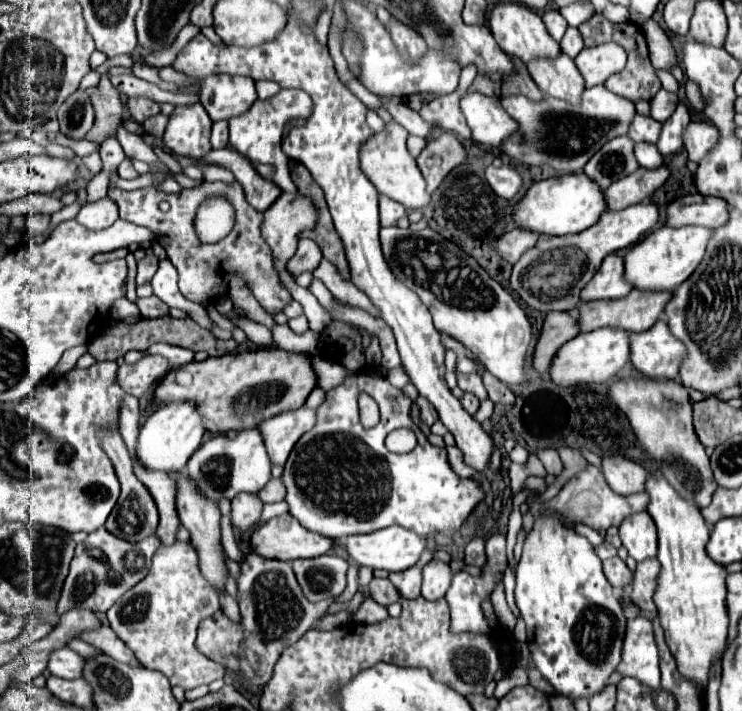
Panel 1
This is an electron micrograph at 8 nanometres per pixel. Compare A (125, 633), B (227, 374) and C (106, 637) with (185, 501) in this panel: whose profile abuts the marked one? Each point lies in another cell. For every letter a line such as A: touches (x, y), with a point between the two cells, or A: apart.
A: touches (199, 570)
B: apart
C: apart

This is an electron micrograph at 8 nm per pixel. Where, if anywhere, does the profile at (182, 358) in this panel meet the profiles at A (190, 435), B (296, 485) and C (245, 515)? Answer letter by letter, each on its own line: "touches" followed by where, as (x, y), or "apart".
A: apart
B: apart
C: apart

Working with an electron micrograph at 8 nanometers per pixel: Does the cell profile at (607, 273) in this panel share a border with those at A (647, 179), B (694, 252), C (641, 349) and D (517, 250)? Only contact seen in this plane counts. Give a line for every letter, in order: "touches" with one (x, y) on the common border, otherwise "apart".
A: apart
B: touches (623, 272)
C: apart
D: apart

